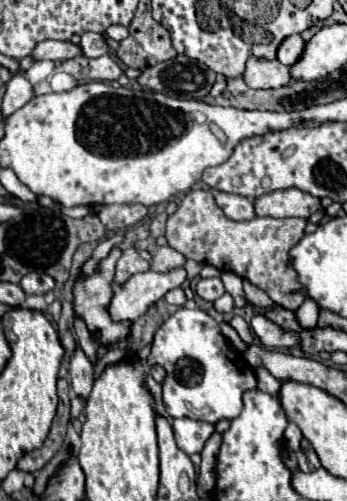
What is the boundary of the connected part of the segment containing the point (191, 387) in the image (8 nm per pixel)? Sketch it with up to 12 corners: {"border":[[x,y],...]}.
{"border":[[176,310],[146,365],[172,418],[240,416],[256,372],[202,310]]}

